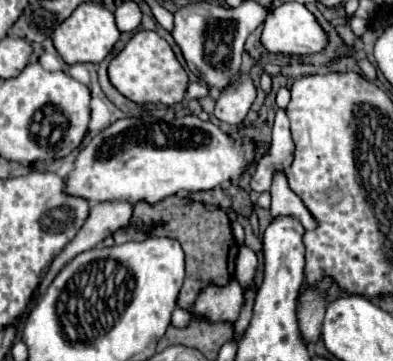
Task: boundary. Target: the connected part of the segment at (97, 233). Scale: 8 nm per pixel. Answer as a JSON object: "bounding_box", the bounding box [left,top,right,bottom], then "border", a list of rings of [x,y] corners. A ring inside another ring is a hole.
{"bounding_box":[40,201,132,293],"border":[[[102,201],[102,203],[94,203],[90,207],[90,217],[84,223],[84,227],[78,231],[78,235],[74,237],[74,241],[60,253],[60,257],[54,259],[54,263],[50,265],[48,275],[44,277],[44,281],[40,283],[40,293],[46,291],[46,287],[52,283],[52,279],[56,277],[56,273],[78,253],[92,249],[94,245],[98,245],[100,241],[104,241],[108,235],[112,235],[114,231],[126,227],[130,223],[132,217],[132,205],[128,201]]]}

